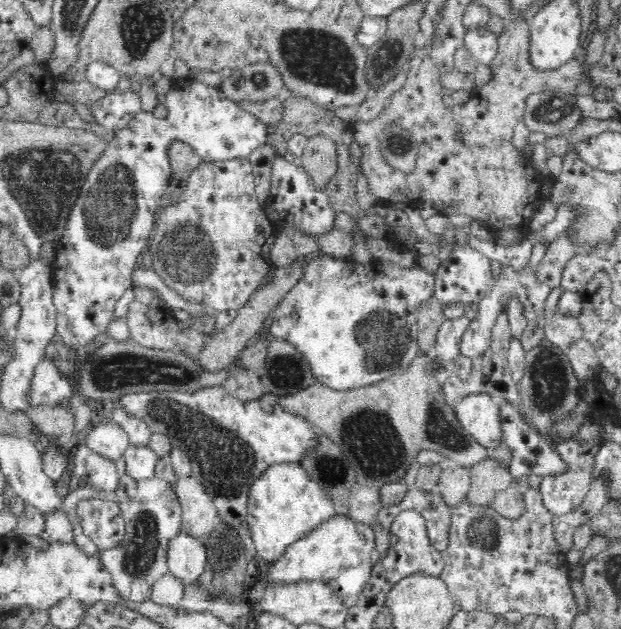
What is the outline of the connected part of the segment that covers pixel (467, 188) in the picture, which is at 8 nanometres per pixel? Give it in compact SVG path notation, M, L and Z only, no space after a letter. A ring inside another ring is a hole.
M510 18L503 31L497 36L497 53L489 65L492 69L492 81L474 92L474 96L466 104L455 109L448 109L443 102L441 71L430 56L430 50L418 38L410 58L410 70L406 72L404 86L391 96L391 102L384 108L376 120L370 123L354 123L351 125L355 141L362 150L359 166L366 176L370 193L378 199L411 204L417 207L428 200L436 213L445 217L460 214L479 219L487 223L488 231L499 236L504 228L518 228L523 231L534 218L534 213L544 205L542 184L536 181L536 168L531 160L524 157L514 146L514 129L523 120L526 98L530 94L545 93L561 88L570 95L580 81L584 80L583 64L576 58L568 60L559 70L539 70L532 63L530 56L530 21L527 18ZM388 124L400 124L413 135L418 144L417 160L410 173L402 173L392 168L381 158L378 135Z

